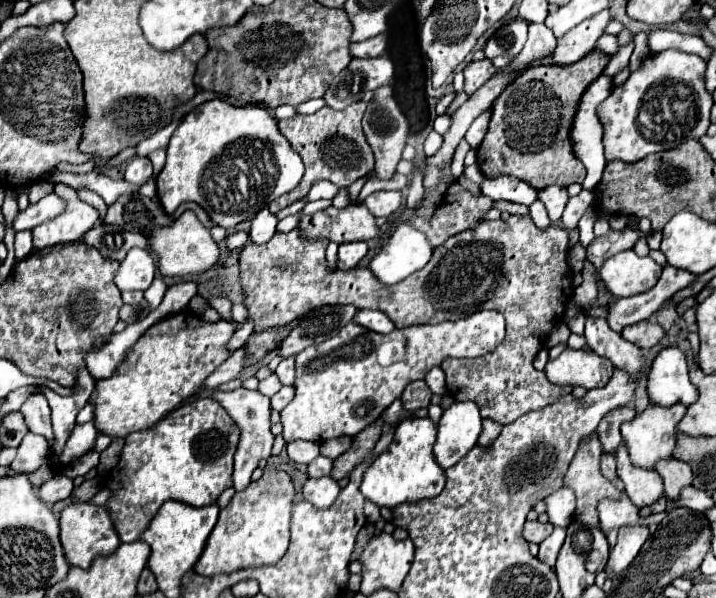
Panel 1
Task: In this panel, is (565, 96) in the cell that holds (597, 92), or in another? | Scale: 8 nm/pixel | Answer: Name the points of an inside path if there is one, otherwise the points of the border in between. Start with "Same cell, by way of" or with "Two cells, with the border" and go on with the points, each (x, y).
Two cells, with the border (574, 150), (570, 135), (574, 119), (577, 115), (578, 105), (581, 103), (586, 89), (603, 74)

